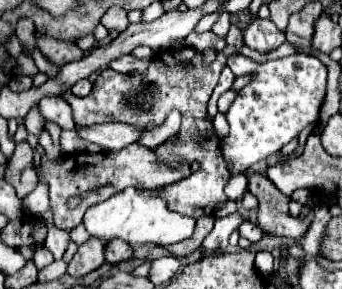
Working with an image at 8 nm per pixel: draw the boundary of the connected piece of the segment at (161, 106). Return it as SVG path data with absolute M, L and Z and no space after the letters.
M230 26L226 34L226 48L216 54L216 60L208 66L204 66L204 56L198 50L190 50L188 46L176 48L172 52L162 52L156 58L152 58L146 74L132 72L132 74L120 74L112 72L110 68L102 70L98 78L94 80L94 90L84 96L76 98L72 92L66 92L64 98L72 106L76 128L88 128L94 124L108 124L108 122L122 122L130 124L142 130L154 130L158 128L166 116L172 110L178 110L182 114L182 126L180 132L172 138L162 142L154 148L154 154L158 154L158 162L164 166L180 168L186 162L200 162L200 168L206 170L206 178L186 178L172 186L158 188L160 196L166 200L168 208L172 212L180 212L190 218L202 218L202 216L214 216L216 206L226 202L224 186L230 180L230 172L222 154L220 138L214 130L212 116L208 116L206 106L210 100L210 94L214 86L218 84L218 76L222 68L226 66L226 60L232 54L238 54L238 50L244 46L242 32L238 26Z

